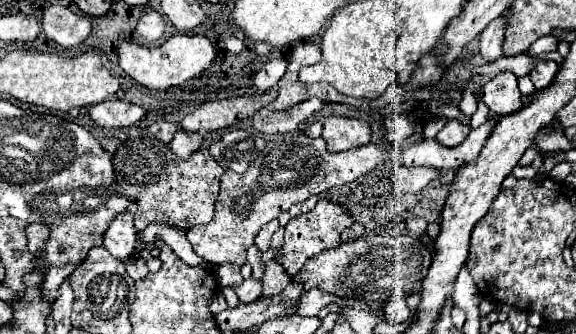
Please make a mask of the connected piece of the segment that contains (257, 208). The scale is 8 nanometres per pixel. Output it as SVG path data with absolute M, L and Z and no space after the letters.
M284 135L282 139L268 141L264 151L248 165L244 173L226 171L220 181L220 195L216 199L216 213L208 225L192 227L186 237L196 255L210 265L234 263L242 267L246 263L246 251L254 243L256 233L280 211L288 211L290 205L306 201L310 195L324 193L332 187L350 183L368 175L376 167L390 163L392 147L368 143L356 149L330 153L324 139L310 139L306 135Z

